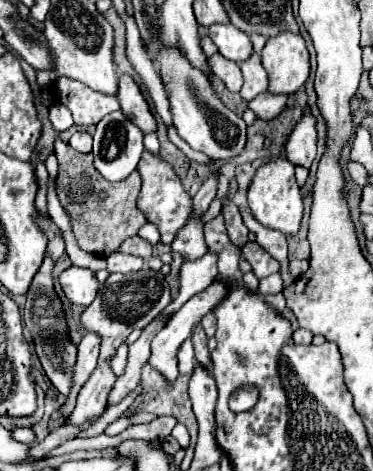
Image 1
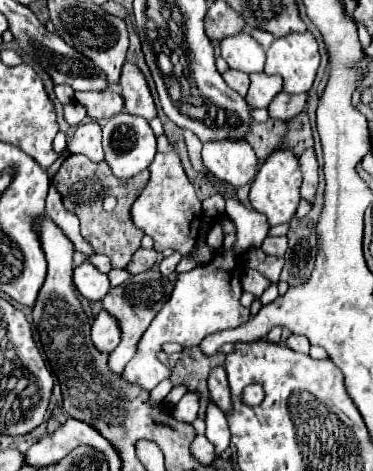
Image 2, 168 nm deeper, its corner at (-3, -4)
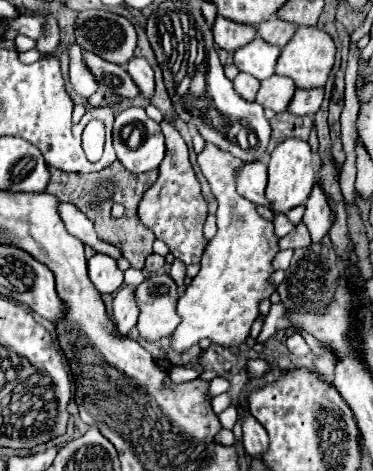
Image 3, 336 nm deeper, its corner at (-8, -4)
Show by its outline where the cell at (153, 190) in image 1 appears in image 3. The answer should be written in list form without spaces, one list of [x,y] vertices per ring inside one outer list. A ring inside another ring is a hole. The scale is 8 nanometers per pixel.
[[[162,121],[162,133],[166,137],[166,157],[160,163],[160,175],[158,181],[144,193],[140,207],[138,207],[138,217],[140,221],[152,229],[152,233],[164,241],[170,247],[170,253],[180,259],[186,265],[200,263],[200,257],[204,249],[208,247],[208,239],[204,239],[202,227],[208,217],[208,205],[204,197],[200,195],[200,183],[194,175],[194,169],[188,161],[188,147],[176,127],[168,121]]]

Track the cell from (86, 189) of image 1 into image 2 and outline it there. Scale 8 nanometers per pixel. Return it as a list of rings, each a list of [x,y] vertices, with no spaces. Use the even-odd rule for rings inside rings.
[[[69,155],[63,159],[63,163],[51,183],[61,193],[65,209],[75,213],[81,219],[81,235],[93,247],[93,251],[105,253],[111,259],[113,267],[125,269],[127,263],[131,261],[131,255],[139,249],[139,243],[143,237],[143,231],[139,227],[135,227],[135,223],[131,219],[131,205],[141,195],[147,181],[149,181],[149,171],[135,175],[135,179],[119,181],[111,175],[105,161],[93,163],[85,155]],[[109,195],[113,195],[117,199],[117,207],[111,213],[107,213],[103,209],[103,199]]]

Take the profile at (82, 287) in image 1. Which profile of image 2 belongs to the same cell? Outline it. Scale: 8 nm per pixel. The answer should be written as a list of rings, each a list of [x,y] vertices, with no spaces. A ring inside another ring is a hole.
[[[81,263],[73,271],[73,283],[77,291],[87,299],[87,301],[101,301],[109,293],[109,279],[105,273],[99,273],[91,263]]]

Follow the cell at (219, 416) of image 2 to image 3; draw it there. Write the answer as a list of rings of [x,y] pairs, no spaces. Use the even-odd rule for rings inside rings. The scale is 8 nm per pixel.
[[[232,405],[232,407],[224,409],[218,417],[220,417],[220,423],[222,423],[222,427],[224,427],[224,429],[232,429],[232,427],[234,427],[234,423],[236,423],[236,419],[238,419],[236,407]]]

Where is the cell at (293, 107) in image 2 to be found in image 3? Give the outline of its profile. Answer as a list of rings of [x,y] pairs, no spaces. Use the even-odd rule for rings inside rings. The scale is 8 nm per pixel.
[[[314,87],[314,89],[296,89],[296,95],[288,107],[290,113],[294,115],[308,115],[316,113],[320,109],[320,103],[324,99],[324,87]]]

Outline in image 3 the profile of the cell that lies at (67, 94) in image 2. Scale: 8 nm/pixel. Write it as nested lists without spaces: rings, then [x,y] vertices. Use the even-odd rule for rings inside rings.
[[[78,45],[70,47],[70,83],[82,97],[90,97],[98,89],[98,81],[84,63],[84,51]]]

